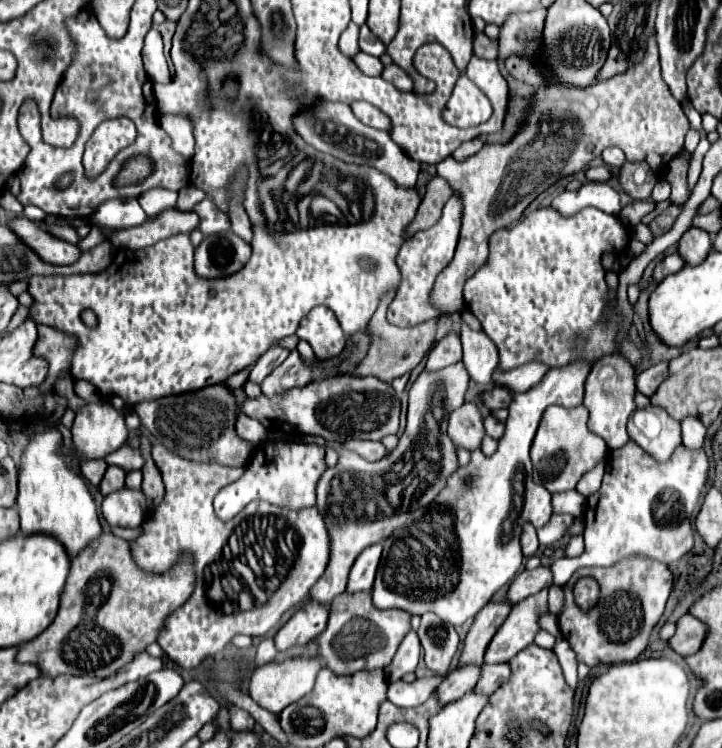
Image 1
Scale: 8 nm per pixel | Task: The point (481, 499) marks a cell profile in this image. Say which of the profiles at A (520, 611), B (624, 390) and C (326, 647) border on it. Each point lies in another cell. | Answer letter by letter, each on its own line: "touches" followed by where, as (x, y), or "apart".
A: apart
B: touches (584, 385)
C: touches (387, 608)

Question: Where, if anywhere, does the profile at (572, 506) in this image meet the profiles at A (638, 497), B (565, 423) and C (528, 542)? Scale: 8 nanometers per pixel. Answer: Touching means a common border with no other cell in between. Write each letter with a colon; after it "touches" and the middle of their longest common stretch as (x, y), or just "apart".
A: touches (584, 507)
B: touches (563, 491)
C: apart

